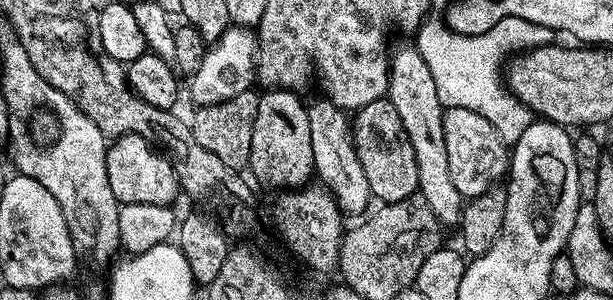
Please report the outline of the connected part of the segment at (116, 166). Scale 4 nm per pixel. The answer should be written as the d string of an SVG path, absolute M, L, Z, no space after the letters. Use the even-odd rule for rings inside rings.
M117 136L108 144L106 178L110 178L110 190L120 205L172 206L182 192L168 157L141 136Z

